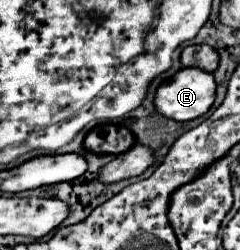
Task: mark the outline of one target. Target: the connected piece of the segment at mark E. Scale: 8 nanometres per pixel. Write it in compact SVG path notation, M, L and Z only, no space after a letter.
M197 67L181 69L175 79L157 89L155 107L169 119L191 121L211 109L215 91L217 83L213 79L213 73L205 73Z

